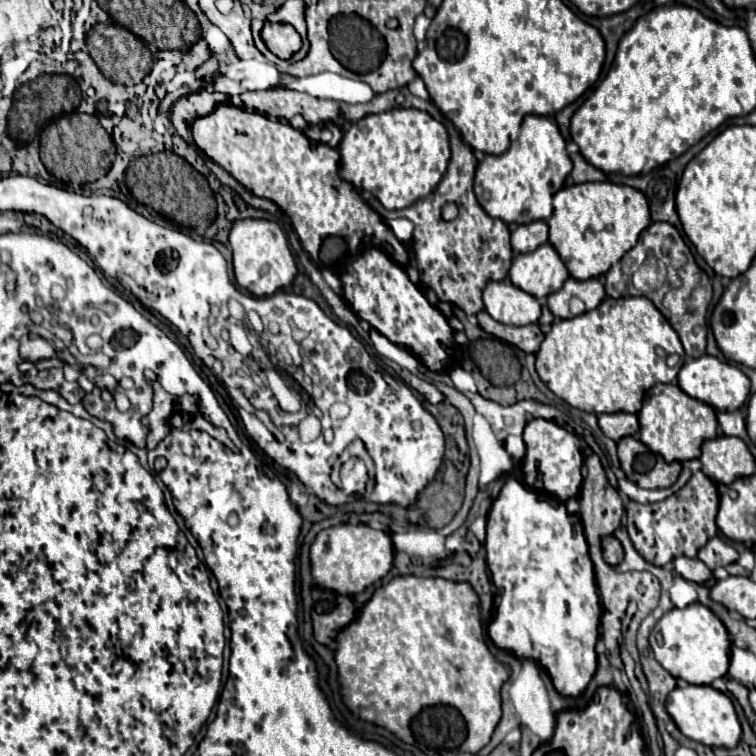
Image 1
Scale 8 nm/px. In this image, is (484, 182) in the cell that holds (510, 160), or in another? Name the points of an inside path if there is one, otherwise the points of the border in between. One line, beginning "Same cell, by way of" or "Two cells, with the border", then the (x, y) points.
Same cell, by way of (497, 166)

